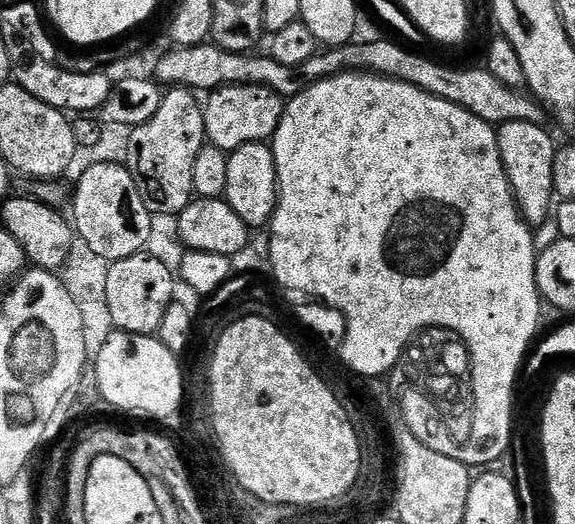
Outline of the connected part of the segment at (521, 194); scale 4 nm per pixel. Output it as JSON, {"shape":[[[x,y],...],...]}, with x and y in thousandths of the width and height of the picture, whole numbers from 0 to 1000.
{"shape":[[[878,233],[866,242],[861,265],[868,277],[868,296],[871,313],[878,321],[878,336],[889,353],[889,370],[896,378],[896,389],[903,397],[903,406],[910,412],[910,422],[925,435],[936,435],[944,422],[953,422],[962,401],[962,384],[967,376],[965,353],[962,351],[962,305],[969,271],[963,271],[955,258],[944,250],[946,242],[934,233]]]}

